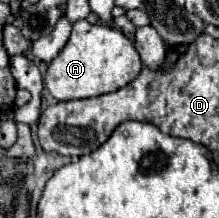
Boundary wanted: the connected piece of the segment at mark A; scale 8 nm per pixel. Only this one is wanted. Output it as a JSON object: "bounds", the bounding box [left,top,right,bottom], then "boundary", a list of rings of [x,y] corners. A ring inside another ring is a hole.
{"bounds":[47,20,143,102],"boundary":[[[79,20],[73,24],[69,42],[47,68],[47,90],[59,102],[95,98],[127,86],[137,78],[141,68],[143,62],[139,52],[121,30],[107,24],[89,24],[87,20]]]}

